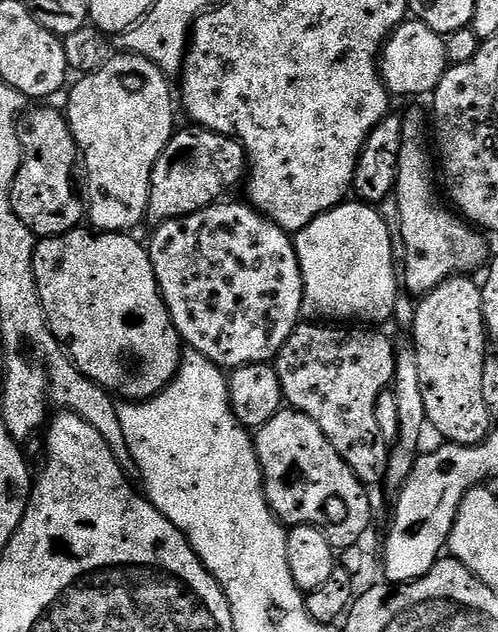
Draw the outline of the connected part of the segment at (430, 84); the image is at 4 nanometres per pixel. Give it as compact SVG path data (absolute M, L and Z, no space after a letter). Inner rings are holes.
M405 20L388 37L378 59L380 79L389 95L424 94L431 95L442 76L449 68L446 44L441 35L435 34L426 24L415 20Z

